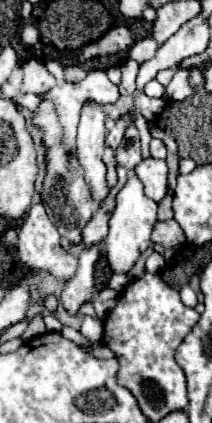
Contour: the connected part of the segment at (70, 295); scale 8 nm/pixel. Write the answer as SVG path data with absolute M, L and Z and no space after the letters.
M99 246L83 250L79 256L77 274L69 282L65 282L65 288L61 292L61 302L69 314L77 314L79 306L93 296L93 292L95 292L93 266L95 266L97 258L99 258Z

